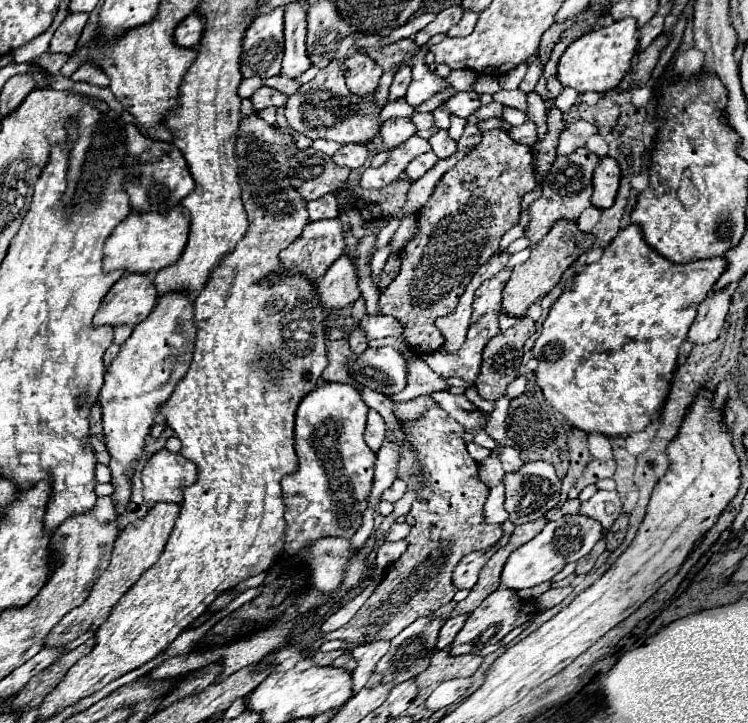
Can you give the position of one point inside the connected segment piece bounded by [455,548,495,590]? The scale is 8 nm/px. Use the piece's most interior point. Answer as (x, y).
(466, 574)

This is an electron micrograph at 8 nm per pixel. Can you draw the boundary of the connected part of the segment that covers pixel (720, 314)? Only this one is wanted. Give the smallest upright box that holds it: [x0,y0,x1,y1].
[687,290,731,346]

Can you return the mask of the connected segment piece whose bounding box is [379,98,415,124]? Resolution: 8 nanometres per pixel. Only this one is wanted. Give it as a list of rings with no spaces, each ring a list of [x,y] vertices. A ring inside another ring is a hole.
[[[405,98],[395,100],[395,102],[387,102],[387,106],[385,106],[385,108],[381,110],[381,114],[379,114],[379,122],[383,124],[385,120],[397,118],[397,116],[407,116],[407,118],[411,118],[413,112],[415,112],[415,110],[405,102]]]

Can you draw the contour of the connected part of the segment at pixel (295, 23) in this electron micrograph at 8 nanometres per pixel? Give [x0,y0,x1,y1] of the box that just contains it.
[283,2,311,78]

